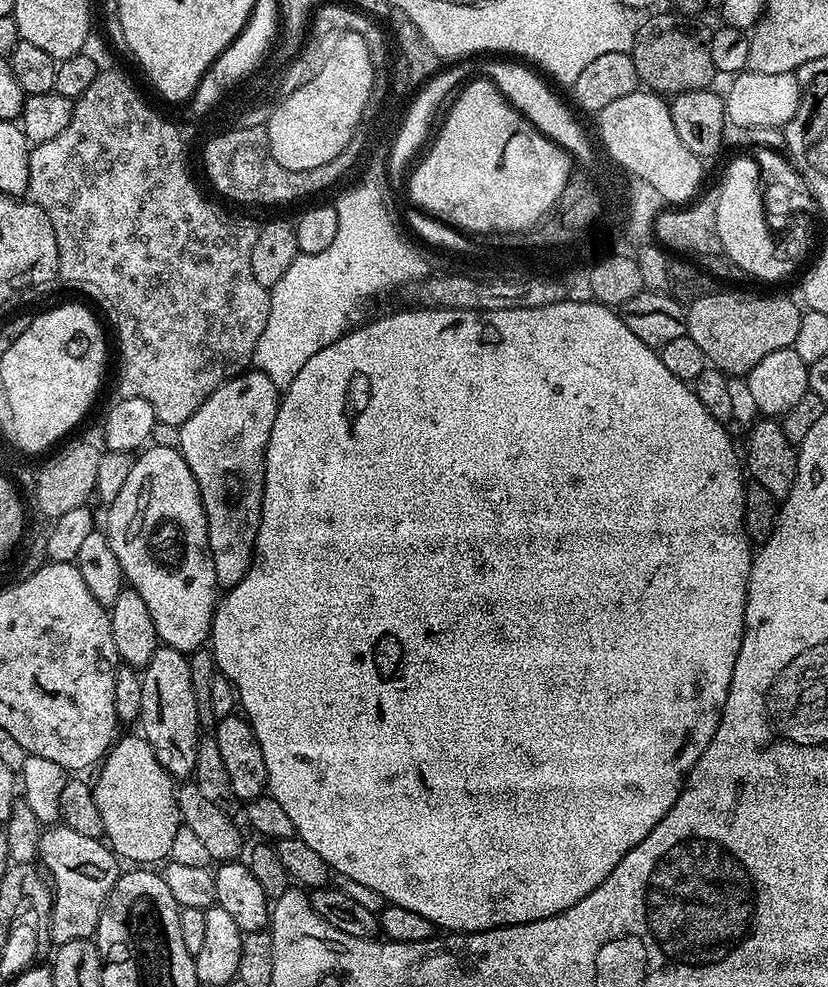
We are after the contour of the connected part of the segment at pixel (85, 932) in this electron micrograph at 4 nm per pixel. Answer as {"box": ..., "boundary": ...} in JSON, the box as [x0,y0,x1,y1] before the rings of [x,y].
{"box":[38,826,122,946],"boundary":[[[48,826],[40,833],[38,860],[50,877],[52,917],[48,935],[51,943],[59,946],[75,940],[92,940],[104,904],[122,871],[116,853],[103,839],[85,838],[83,834],[63,826]]]}

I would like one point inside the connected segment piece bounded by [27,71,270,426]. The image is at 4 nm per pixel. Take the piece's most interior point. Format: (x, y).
(134, 234)

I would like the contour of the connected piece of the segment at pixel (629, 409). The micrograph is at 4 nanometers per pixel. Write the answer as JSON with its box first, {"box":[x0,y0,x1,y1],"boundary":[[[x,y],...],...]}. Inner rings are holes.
{"box":[210,298,754,934],"boundary":[[[565,298],[565,299],[564,299],[564,300],[563,300],[563,301],[562,301],[562,302],[558,302],[558,303],[557,303],[557,304],[551,304],[551,305],[550,305],[550,306],[542,306],[542,307],[541,307],[541,308],[511,308],[511,309],[510,309],[510,310],[486,310],[486,311],[485,311],[485,312],[479,312],[479,311],[478,311],[478,310],[454,310],[454,309],[453,309],[453,308],[434,308],[434,307],[431,307],[431,306],[419,306],[419,307],[420,307],[420,308],[408,308],[408,309],[406,309],[406,310],[405,310],[405,312],[392,312],[392,313],[390,313],[390,314],[389,314],[389,316],[384,316],[384,317],[382,317],[382,318],[381,318],[381,320],[372,320],[372,321],[370,321],[370,322],[369,322],[369,324],[364,324],[364,325],[362,325],[362,326],[361,326],[361,328],[359,328],[359,326],[356,326],[356,327],[353,327],[353,328],[352,328],[352,329],[351,329],[351,330],[349,330],[349,331],[347,331],[347,332],[345,332],[345,333],[344,333],[344,335],[343,335],[343,336],[339,336],[339,337],[338,337],[338,338],[337,338],[337,340],[335,340],[335,342],[333,342],[333,344],[331,344],[331,345],[330,345],[330,346],[326,346],[326,347],[325,347],[325,348],[323,348],[323,349],[322,349],[322,350],[318,350],[318,354],[314,354],[314,358],[310,358],[310,362],[306,362],[306,366],[302,366],[302,370],[298,370],[298,378],[294,378],[294,382],[290,382],[290,386],[289,386],[289,387],[288,387],[288,388],[286,388],[286,389],[283,389],[283,392],[282,392],[282,395],[281,395],[281,397],[280,397],[280,405],[279,405],[279,406],[278,406],[278,414],[277,414],[277,415],[276,415],[276,417],[275,417],[275,418],[274,418],[274,426],[273,426],[273,427],[272,427],[272,429],[271,429],[271,430],[270,430],[270,438],[269,438],[269,439],[268,439],[268,445],[267,445],[267,446],[266,446],[266,454],[265,454],[265,455],[264,455],[264,493],[263,493],[263,494],[262,494],[262,510],[261,510],[261,511],[260,511],[260,533],[258,533],[258,535],[257,535],[257,536],[256,536],[256,550],[255,550],[255,552],[253,552],[253,554],[252,554],[252,564],[251,564],[251,565],[250,565],[250,566],[249,566],[249,568],[248,568],[248,572],[247,572],[247,573],[246,573],[246,574],[245,574],[245,576],[244,576],[244,577],[243,577],[243,578],[242,578],[242,580],[241,580],[241,581],[240,581],[240,582],[238,582],[238,583],[237,583],[237,584],[236,584],[236,585],[235,585],[235,586],[233,586],[233,587],[232,587],[232,588],[229,588],[229,589],[227,589],[227,591],[225,591],[225,592],[224,592],[224,593],[223,593],[223,595],[221,595],[221,596],[220,596],[220,597],[219,597],[219,600],[218,600],[218,603],[217,603],[217,606],[216,606],[216,612],[215,612],[215,614],[214,614],[214,615],[213,615],[213,616],[212,616],[212,635],[211,635],[211,637],[210,637],[210,647],[211,647],[211,649],[212,649],[212,656],[213,656],[213,658],[214,658],[214,659],[215,659],[215,660],[216,660],[216,666],[217,666],[217,669],[218,669],[218,672],[219,672],[219,675],[221,675],[221,676],[225,676],[225,677],[226,677],[226,679],[228,679],[228,681],[230,681],[230,683],[232,683],[232,687],[233,687],[233,688],[235,688],[235,689],[236,689],[236,698],[237,698],[237,701],[238,701],[238,704],[239,704],[239,707],[240,707],[240,708],[241,708],[241,709],[242,709],[242,712],[243,712],[243,715],[244,715],[244,716],[245,716],[245,717],[246,717],[246,719],[247,719],[247,722],[248,722],[248,725],[250,725],[250,727],[251,727],[251,728],[252,728],[252,729],[253,729],[253,730],[254,730],[254,734],[255,734],[255,735],[256,735],[256,737],[257,737],[257,738],[258,738],[258,746],[262,746],[262,758],[266,758],[266,774],[267,774],[267,775],[268,775],[268,786],[267,786],[267,791],[268,791],[268,792],[269,792],[269,793],[270,793],[270,795],[271,795],[271,796],[272,796],[272,797],[273,797],[273,798],[274,798],[274,799],[276,799],[276,800],[277,800],[277,802],[278,802],[278,803],[279,803],[279,805],[281,805],[281,806],[282,806],[282,808],[283,808],[283,809],[284,809],[284,810],[286,810],[286,813],[287,813],[287,817],[289,817],[289,818],[290,818],[290,820],[291,820],[291,821],[292,821],[292,822],[293,822],[293,825],[294,825],[294,826],[295,826],[295,828],[296,828],[296,835],[297,835],[297,836],[299,836],[299,838],[300,838],[300,840],[301,840],[301,841],[302,841],[302,842],[306,842],[306,846],[311,846],[311,848],[313,848],[313,850],[315,850],[315,852],[316,852],[316,853],[317,853],[317,854],[322,854],[322,858],[323,858],[323,859],[324,859],[324,860],[325,860],[325,862],[326,862],[326,863],[328,863],[328,866],[329,866],[329,869],[331,869],[331,871],[332,871],[332,872],[333,872],[333,873],[335,873],[335,874],[346,874],[346,878],[354,878],[354,882],[362,882],[362,886],[370,886],[370,890],[374,890],[374,891],[376,891],[376,893],[377,893],[377,894],[382,894],[382,898],[383,898],[383,899],[384,899],[384,901],[386,901],[386,902],[387,902],[387,903],[389,903],[389,904],[397,904],[397,905],[398,905],[398,906],[406,906],[406,910],[414,910],[414,914],[422,914],[422,918],[426,918],[426,919],[427,919],[427,920],[428,920],[428,921],[430,921],[430,922],[431,922],[431,923],[432,923],[432,924],[435,924],[435,925],[436,925],[436,927],[437,927],[437,929],[440,929],[440,930],[447,930],[447,931],[448,931],[448,932],[449,932],[449,933],[452,933],[452,934],[467,934],[467,933],[469,933],[469,932],[485,932],[485,931],[486,931],[486,930],[490,930],[490,929],[491,929],[491,928],[505,928],[505,927],[506,927],[506,926],[510,926],[510,925],[511,925],[511,924],[525,924],[525,923],[526,923],[526,922],[538,922],[538,921],[539,921],[539,920],[541,920],[541,919],[542,919],[542,918],[550,918],[550,917],[551,917],[551,916],[553,916],[553,915],[554,915],[554,914],[562,914],[562,913],[563,913],[563,912],[565,912],[565,911],[566,911],[566,910],[570,910],[570,906],[574,906],[574,902],[582,902],[582,898],[586,898],[586,894],[590,894],[590,893],[591,893],[591,892],[593,892],[593,891],[594,891],[594,890],[598,890],[598,886],[602,886],[602,882],[606,882],[606,878],[607,878],[607,877],[608,877],[608,875],[609,875],[609,874],[610,874],[610,870],[614,870],[614,866],[618,866],[618,862],[622,862],[622,858],[626,858],[626,854],[627,854],[627,853],[628,853],[628,852],[629,852],[629,851],[630,851],[630,850],[634,850],[634,846],[638,846],[638,842],[642,842],[642,838],[646,838],[646,834],[650,834],[650,830],[654,830],[654,826],[658,826],[658,822],[662,822],[662,818],[663,818],[663,817],[664,817],[664,815],[666,815],[666,813],[668,813],[668,811],[670,811],[670,810],[671,810],[671,808],[672,808],[672,807],[673,807],[673,806],[674,806],[674,802],[675,802],[675,801],[676,801],[676,800],[677,800],[677,799],[678,799],[678,798],[679,798],[679,796],[680,796],[680,791],[681,791],[681,790],[683,790],[683,788],[684,788],[684,785],[685,785],[685,783],[686,783],[686,781],[687,781],[687,778],[688,778],[688,771],[689,771],[689,770],[690,770],[690,769],[692,769],[692,767],[693,767],[693,766],[694,766],[694,765],[696,765],[696,763],[697,763],[697,762],[698,762],[698,758],[699,758],[699,757],[700,757],[700,755],[701,755],[701,754],[702,754],[702,750],[706,750],[706,746],[707,746],[707,745],[708,745],[708,743],[709,743],[709,742],[710,742],[710,738],[714,738],[714,734],[715,734],[715,733],[716,733],[716,731],[717,731],[717,730],[718,730],[718,722],[719,722],[719,721],[720,721],[720,715],[721,715],[721,714],[722,714],[722,710],[723,710],[723,709],[724,709],[724,707],[725,707],[725,706],[726,706],[726,694],[727,694],[727,693],[728,693],[728,691],[729,691],[729,690],[730,690],[730,678],[734,678],[734,662],[735,662],[735,661],[736,661],[736,655],[737,655],[737,654],[738,654],[738,650],[739,650],[739,649],[740,649],[740,647],[741,647],[741,646],[742,646],[742,638],[743,638],[743,637],[744,637],[744,615],[745,615],[745,614],[746,614],[746,594],[747,594],[747,593],[748,593],[748,579],[749,579],[749,578],[750,578],[750,570],[751,570],[751,569],[752,569],[752,557],[753,557],[753,555],[754,555],[754,548],[753,548],[753,545],[752,545],[752,544],[751,544],[751,543],[750,543],[750,541],[749,541],[749,538],[748,538],[748,531],[747,531],[747,530],[746,530],[746,526],[745,526],[745,525],[744,525],[744,489],[745,489],[745,487],[746,487],[746,472],[745,472],[745,469],[744,469],[744,468],[743,468],[743,467],[742,467],[742,460],[741,460],[741,457],[740,457],[740,456],[739,456],[739,455],[738,455],[738,448],[737,448],[737,445],[736,445],[736,448],[735,448],[735,446],[734,446],[734,445],[732,445],[732,440],[731,440],[731,438],[730,438],[730,437],[728,437],[728,432],[727,432],[727,430],[726,430],[726,429],[724,429],[724,428],[727,428],[727,427],[725,427],[725,425],[724,425],[724,424],[723,424],[723,423],[721,423],[721,421],[719,421],[719,420],[716,420],[716,419],[715,419],[715,418],[714,418],[714,414],[710,414],[710,410],[706,410],[706,406],[702,406],[702,402],[698,402],[698,398],[697,398],[697,397],[696,397],[696,394],[695,394],[695,391],[693,391],[693,389],[692,389],[692,388],[691,388],[691,387],[689,387],[689,385],[688,385],[688,384],[687,384],[687,383],[685,383],[685,381],[682,381],[682,380],[679,380],[679,379],[678,379],[678,378],[674,378],[674,374],[670,374],[670,370],[666,370],[666,366],[662,366],[662,358],[661,358],[661,357],[660,357],[660,353],[659,353],[659,351],[657,351],[657,349],[654,349],[654,348],[651,348],[651,347],[650,347],[650,346],[646,346],[646,342],[642,342],[642,338],[638,338],[638,337],[636,337],[636,336],[635,336],[635,334],[633,334],[633,332],[631,332],[631,330],[630,330],[630,326],[626,326],[626,322],[622,322],[622,318],[621,318],[621,317],[620,317],[620,315],[619,315],[619,314],[617,314],[617,313],[616,313],[616,312],[615,312],[615,311],[613,311],[613,309],[612,309],[612,308],[611,308],[611,307],[609,307],[609,305],[606,305],[606,304],[597,304],[597,303],[595,303],[595,302],[593,302],[593,301],[592,301],[592,300],[591,300],[591,299],[588,299],[588,298],[585,298],[585,300],[572,300],[572,298]]]}

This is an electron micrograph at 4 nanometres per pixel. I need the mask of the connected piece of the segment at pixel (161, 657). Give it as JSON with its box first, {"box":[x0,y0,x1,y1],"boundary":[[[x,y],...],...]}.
{"box":[138,646,202,778],"boundary":[[[167,646],[157,647],[148,665],[142,669],[140,681],[142,710],[138,728],[144,741],[150,750],[154,750],[154,758],[162,762],[173,778],[191,777],[196,770],[202,725],[198,718],[198,702],[194,702],[194,682],[190,682],[188,656]]]}

